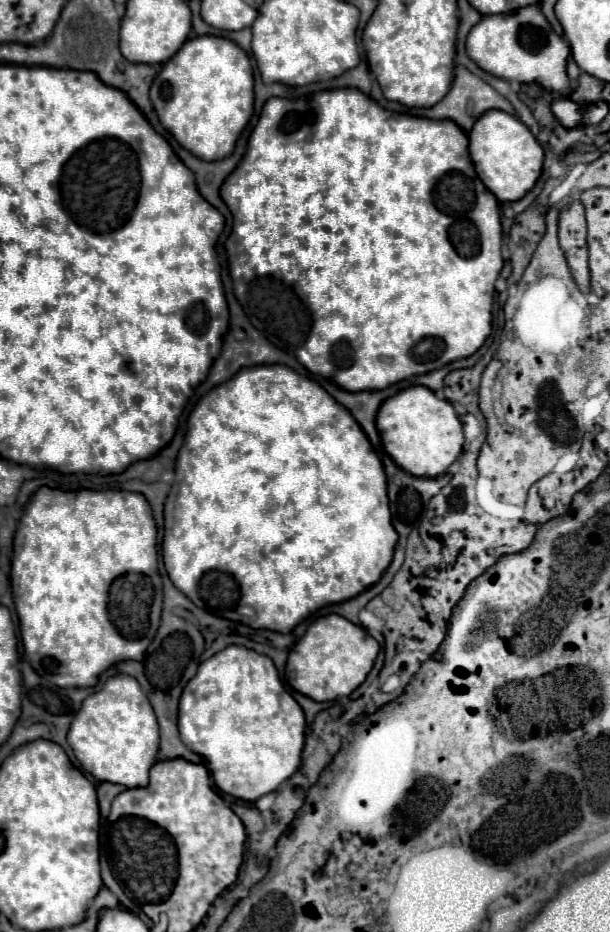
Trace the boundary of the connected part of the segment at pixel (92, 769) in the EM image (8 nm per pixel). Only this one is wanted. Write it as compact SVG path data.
M132 676L108 678L100 692L90 694L70 724L68 744L82 768L100 782L122 784L128 788L148 786L148 770L158 754L156 714Z

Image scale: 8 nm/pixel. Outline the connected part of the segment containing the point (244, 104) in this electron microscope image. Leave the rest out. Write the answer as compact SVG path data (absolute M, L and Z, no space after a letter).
M220 36L190 38L160 70L150 88L150 100L160 124L202 160L222 160L232 154L238 136L254 114L254 76L248 54L232 40Z

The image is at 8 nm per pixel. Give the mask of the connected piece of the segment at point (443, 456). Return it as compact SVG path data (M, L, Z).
M410 386L396 396L390 396L378 412L376 426L382 444L394 462L404 472L418 478L442 476L462 452L464 432L456 410L448 400L438 398L426 386Z

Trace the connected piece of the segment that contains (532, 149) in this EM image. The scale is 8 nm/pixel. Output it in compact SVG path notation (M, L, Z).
M486 112L470 132L470 156L476 166L480 180L500 202L516 202L536 184L542 164L544 150L532 132L512 114Z

